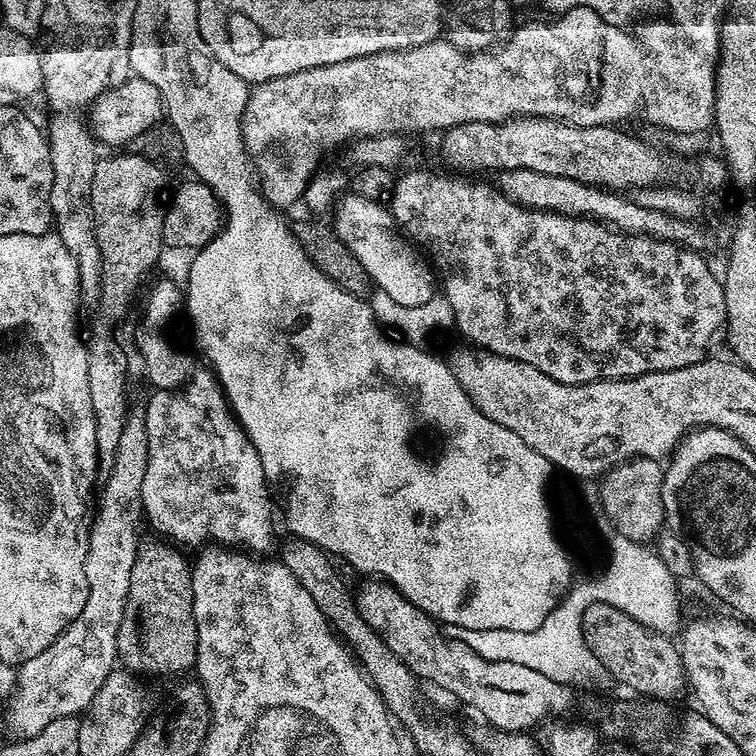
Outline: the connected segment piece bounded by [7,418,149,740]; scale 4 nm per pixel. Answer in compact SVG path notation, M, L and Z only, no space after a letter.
M135 418L127 421L118 438L118 445L114 450L114 464L104 479L104 489L99 489L98 500L100 496L100 505L95 505L94 515L90 520L90 531L88 533L88 553L84 556L84 569L86 570L86 582L88 583L88 601L82 610L82 614L78 614L78 618L74 618L74 622L70 622L70 626L65 628L60 633L58 638L54 638L54 642L50 642L50 646L46 646L46 650L42 650L42 654L34 654L23 664L19 665L16 674L16 687L12 692L8 704L8 728L13 732L13 737L23 738L29 740L34 738L34 734L42 734L42 730L46 730L46 726L50 726L50 722L54 722L58 718L66 718L67 716L79 717L81 714L87 712L90 702L94 698L94 694L98 694L98 690L102 690L102 682L106 682L106 678L117 667L118 653L116 651L116 639L118 638L118 626L122 622L122 614L126 606L126 598L128 597L128 590L130 588L130 570L134 570L134 562L136 561L136 549L142 543L142 535L140 536L140 520L145 519L144 503L142 502L142 478L146 478L146 462L148 461L149 443L146 442L146 428L143 419Z

